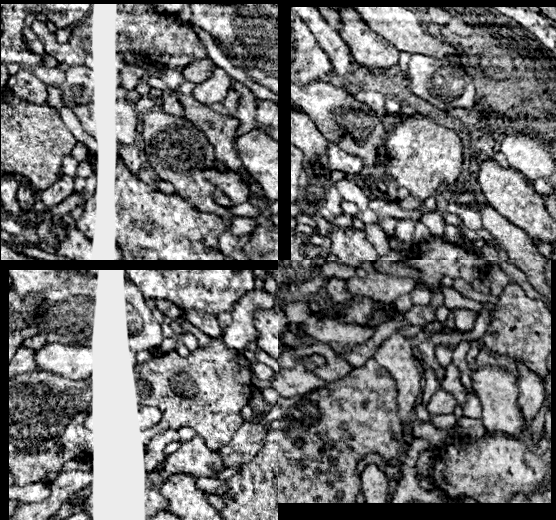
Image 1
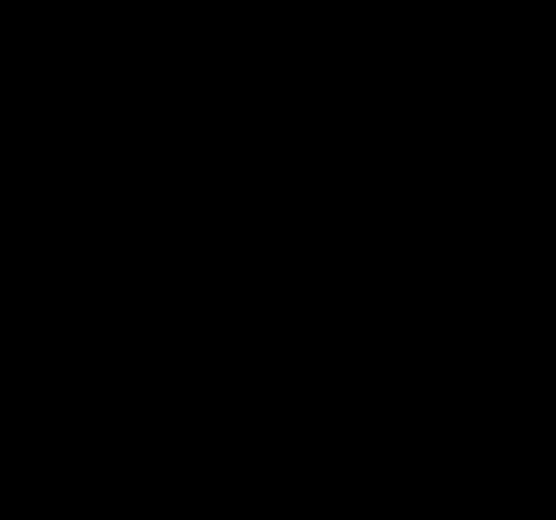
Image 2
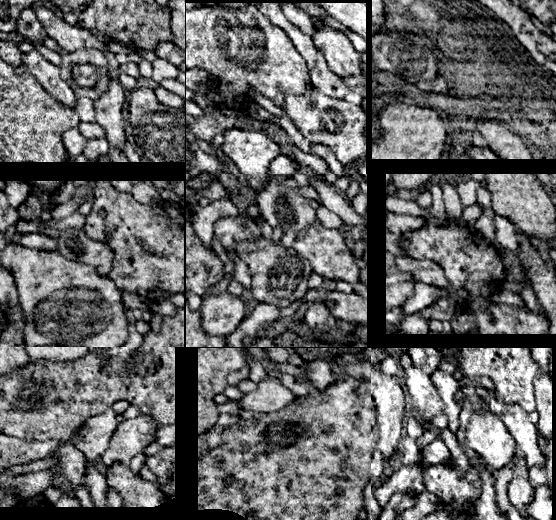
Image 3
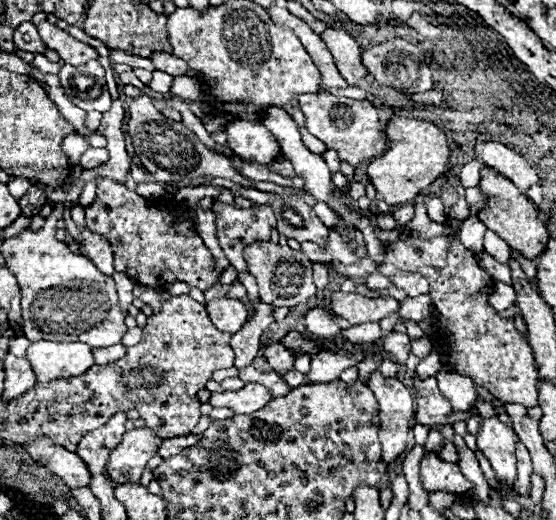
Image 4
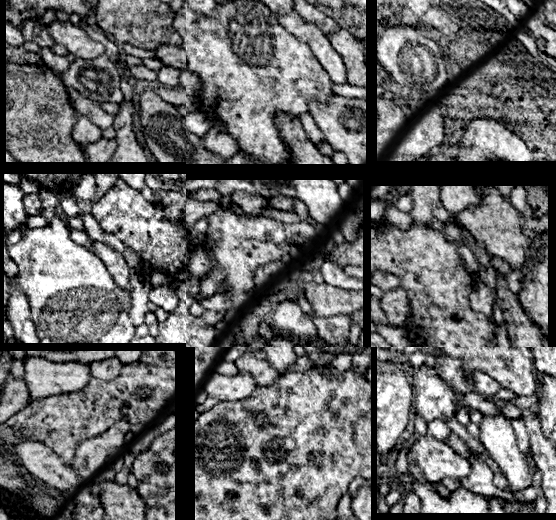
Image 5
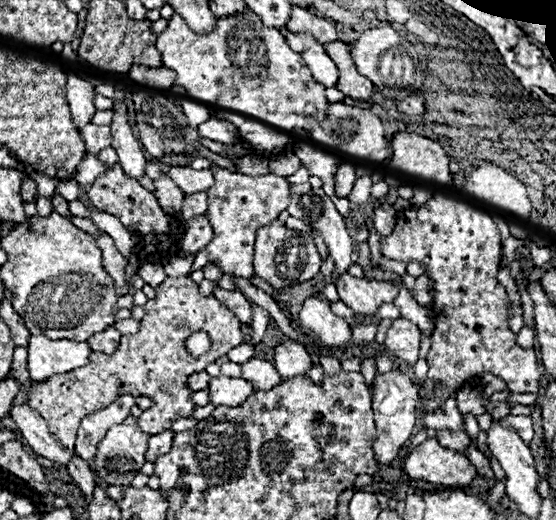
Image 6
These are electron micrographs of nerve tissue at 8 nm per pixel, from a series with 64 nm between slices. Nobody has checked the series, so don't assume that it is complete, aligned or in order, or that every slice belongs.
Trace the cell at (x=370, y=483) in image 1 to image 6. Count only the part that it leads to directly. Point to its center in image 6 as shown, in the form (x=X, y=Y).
(x=365, y=508)

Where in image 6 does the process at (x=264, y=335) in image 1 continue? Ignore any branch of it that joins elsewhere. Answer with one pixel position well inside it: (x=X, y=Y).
(x=291, y=359)

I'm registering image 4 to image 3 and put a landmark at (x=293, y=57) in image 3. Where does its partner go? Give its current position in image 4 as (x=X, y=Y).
(x=299, y=55)

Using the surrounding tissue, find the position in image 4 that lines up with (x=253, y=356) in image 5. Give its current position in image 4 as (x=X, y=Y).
(x=258, y=370)

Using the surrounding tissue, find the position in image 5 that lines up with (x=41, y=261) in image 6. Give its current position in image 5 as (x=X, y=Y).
(x=50, y=275)

